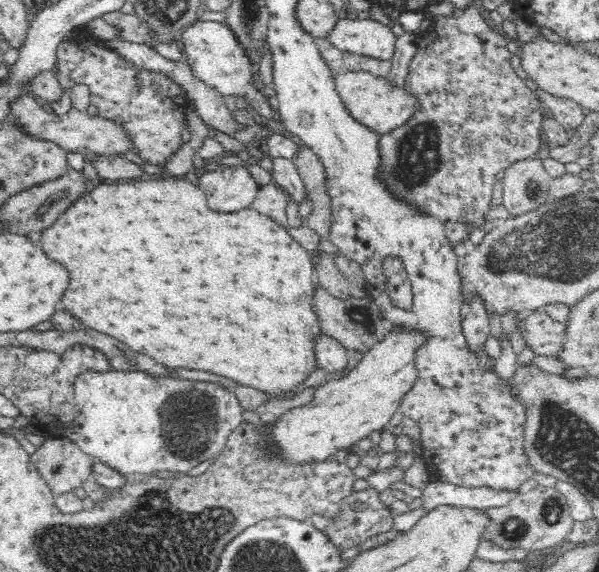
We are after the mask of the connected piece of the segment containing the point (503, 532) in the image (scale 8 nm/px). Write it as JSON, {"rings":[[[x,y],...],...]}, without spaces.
{"rings":[[[537,487],[512,497],[505,507],[483,511],[489,518],[482,539],[502,550],[523,549],[527,553],[554,548],[572,532],[575,519],[569,513],[568,499],[558,489]]]}

